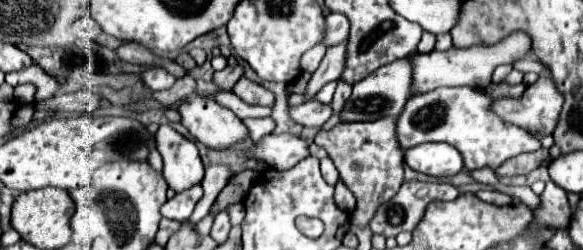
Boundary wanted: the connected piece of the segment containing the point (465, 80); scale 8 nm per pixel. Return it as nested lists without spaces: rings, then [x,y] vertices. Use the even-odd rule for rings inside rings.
[[[514,32],[498,44],[492,46],[472,46],[472,48],[450,48],[446,52],[432,50],[428,54],[412,54],[412,90],[410,98],[430,92],[438,86],[470,86],[484,90],[492,82],[492,72],[500,64],[512,64],[518,58],[524,58],[530,50],[530,38],[524,32]]]

